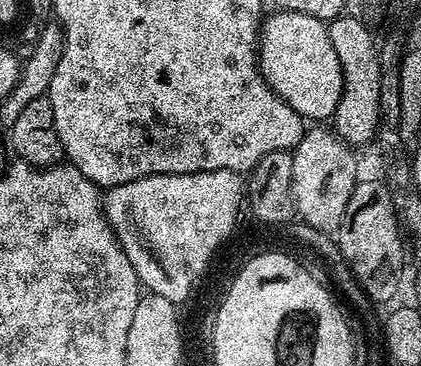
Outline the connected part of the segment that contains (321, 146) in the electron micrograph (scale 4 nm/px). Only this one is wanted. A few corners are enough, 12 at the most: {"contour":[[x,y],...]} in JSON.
{"contour":[[333,128],[295,145],[290,190],[304,223],[337,234],[357,156]]}

